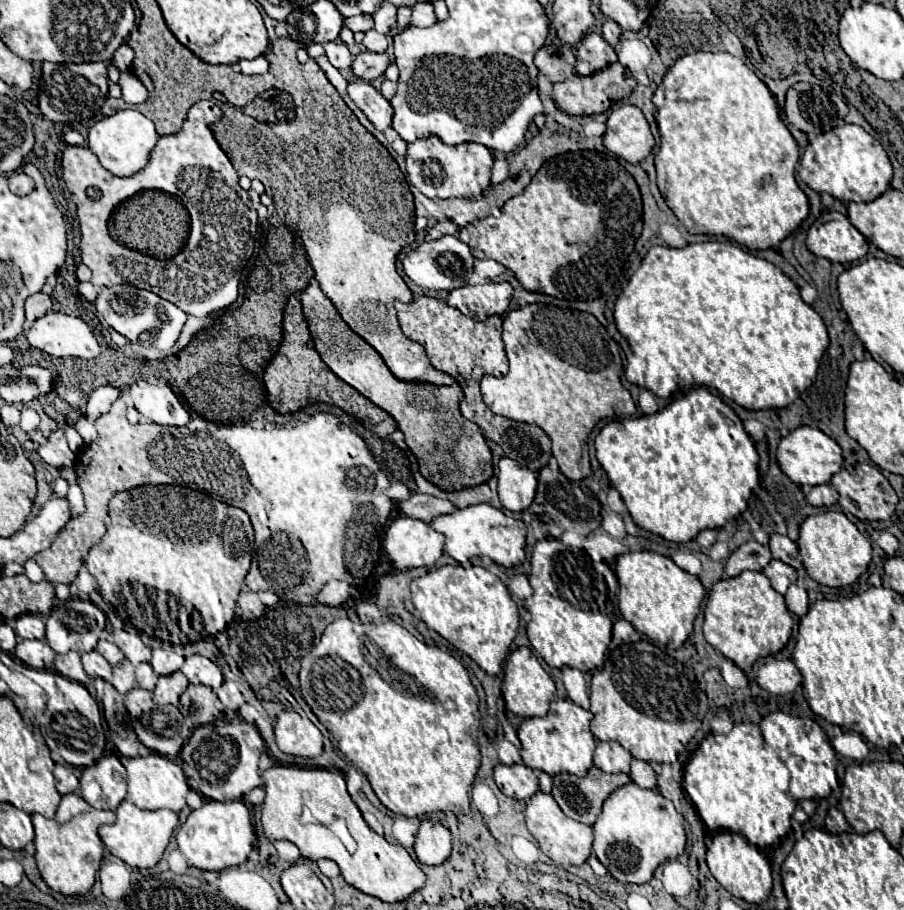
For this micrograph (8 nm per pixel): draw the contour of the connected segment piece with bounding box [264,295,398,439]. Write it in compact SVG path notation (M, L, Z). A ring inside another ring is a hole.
M294 295L290 297L290 301L284 309L282 341L280 341L280 347L278 347L274 359L266 367L264 383L266 383L266 389L268 389L270 407L274 407L278 413L294 413L294 411L306 407L308 403L322 401L322 403L338 405L342 411L346 411L354 419L362 421L363 426L376 425L376 427L368 427L368 429L374 429L374 433L382 439L386 439L398 427L396 421L392 419L392 415L388 415L384 409L376 407L372 401L368 401L364 395L360 395L354 387L350 387L340 377L336 377L330 371L330 367L320 359L318 351L314 349L306 319L302 315L300 299L294 297ZM380 425L386 425L386 427L380 427Z

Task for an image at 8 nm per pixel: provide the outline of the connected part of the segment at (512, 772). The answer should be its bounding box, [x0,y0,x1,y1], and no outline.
[494,765,540,799]

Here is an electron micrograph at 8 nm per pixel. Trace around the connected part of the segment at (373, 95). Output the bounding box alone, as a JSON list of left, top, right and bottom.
[348,79,392,131]

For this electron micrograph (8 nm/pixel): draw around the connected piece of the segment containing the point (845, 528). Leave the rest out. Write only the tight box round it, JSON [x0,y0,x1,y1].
[798,511,872,587]

